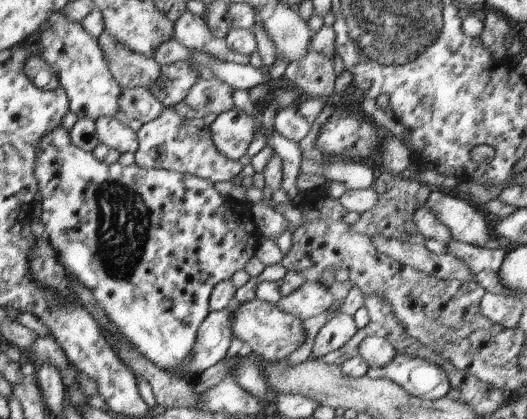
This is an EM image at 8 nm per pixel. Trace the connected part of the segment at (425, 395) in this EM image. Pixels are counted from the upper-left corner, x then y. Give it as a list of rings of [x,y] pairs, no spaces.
[[[396,353],[386,366],[369,367],[365,375],[395,382],[410,396],[421,399],[439,399],[449,390],[448,377],[440,367],[402,353]]]

